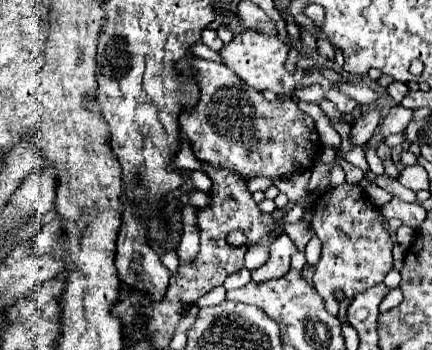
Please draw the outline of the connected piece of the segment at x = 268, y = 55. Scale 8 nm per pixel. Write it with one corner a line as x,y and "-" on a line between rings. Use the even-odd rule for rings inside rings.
245,30
245,32
237,34
229,44
225,44
219,50
219,56
221,56
221,60
227,68
231,68
247,86
257,88
259,92
273,90
279,96
293,96
293,92
297,88
311,86
311,84
321,84
325,88
325,98
329,98
341,114
353,111
357,102
347,98
345,94
341,94
337,88
331,88
331,82
321,76
320,65
312,57
303,54
300,60
296,62
296,71
294,73
287,72
285,70
287,52
289,52
289,46
283,44
277,36
265,36
265,34
259,34
259,32
253,32
253,30

